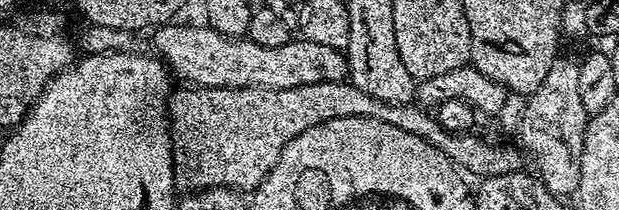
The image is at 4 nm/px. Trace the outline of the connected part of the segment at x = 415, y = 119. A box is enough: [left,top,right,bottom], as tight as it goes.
[168,80,524,192]

